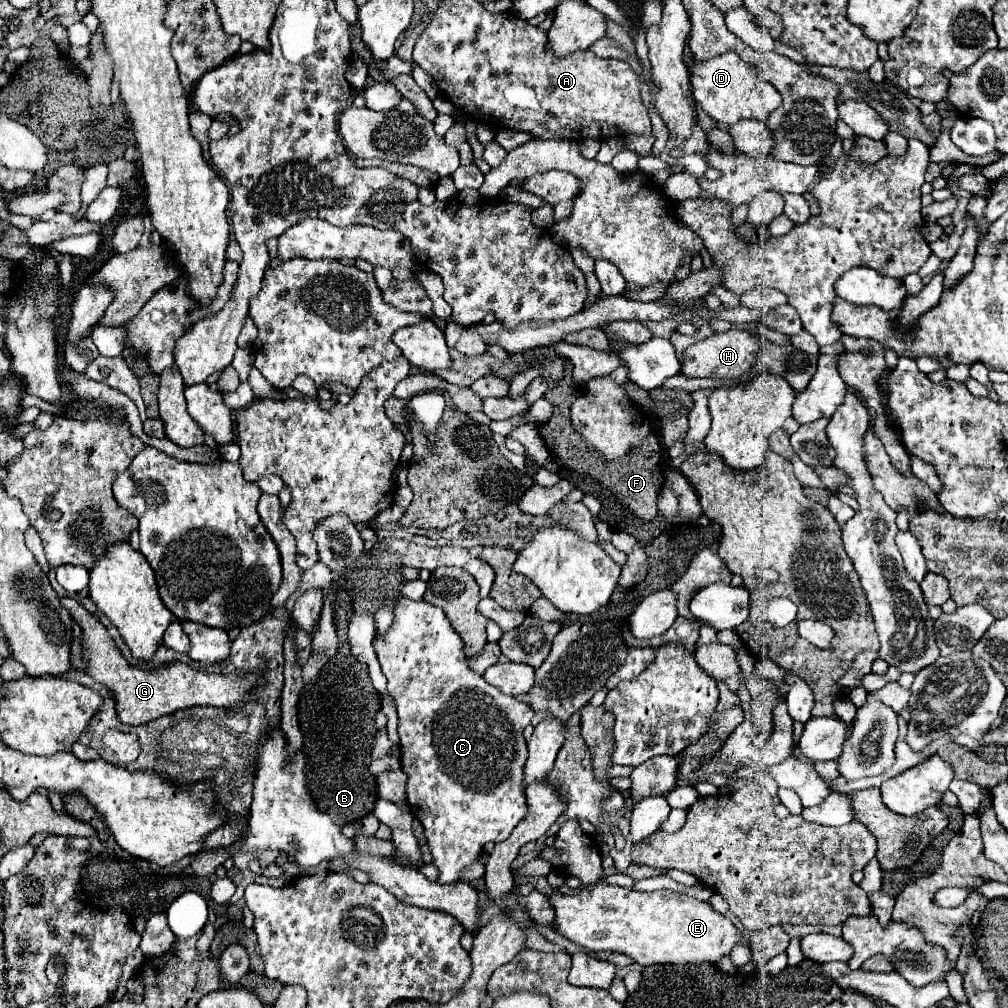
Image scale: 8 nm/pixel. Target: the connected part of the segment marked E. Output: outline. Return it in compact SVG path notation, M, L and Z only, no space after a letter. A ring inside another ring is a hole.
M598 882L596 886L584 888L578 894L552 894L548 896L548 900L556 912L554 930L560 932L564 938L588 948L590 952L626 954L640 966L718 962L722 956L730 954L734 944L740 942L740 932L724 914L714 912L708 902L702 902L688 894L678 894L674 890L636 892L614 884Z

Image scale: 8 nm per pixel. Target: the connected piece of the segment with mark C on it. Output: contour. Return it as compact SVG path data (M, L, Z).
M400 598L394 610L394 624L388 630L386 636L376 636L374 638L374 650L376 656L380 660L382 672L388 678L388 694L396 700L396 708L398 708L398 734L400 734L400 760L402 760L402 770L408 774L408 786L406 786L406 800L410 804L412 814L422 822L424 826L424 834L428 840L428 848L432 854L432 864L438 868L438 876L436 876L436 884L450 884L456 882L460 872L470 866L478 854L482 852L486 842L502 842L506 840L512 830L520 824L520 820L526 816L528 812L528 804L526 804L526 794L524 794L524 760L528 758L528 748L526 748L526 740L522 736L524 728L530 724L534 710L524 704L518 702L512 696L504 696L504 692L500 692L498 688L490 686L482 676L478 676L470 666L468 666L468 656L464 654L464 644L460 642L460 636L456 634L456 630L450 626L446 614L438 608L432 606L424 600L410 600L410 598Z

